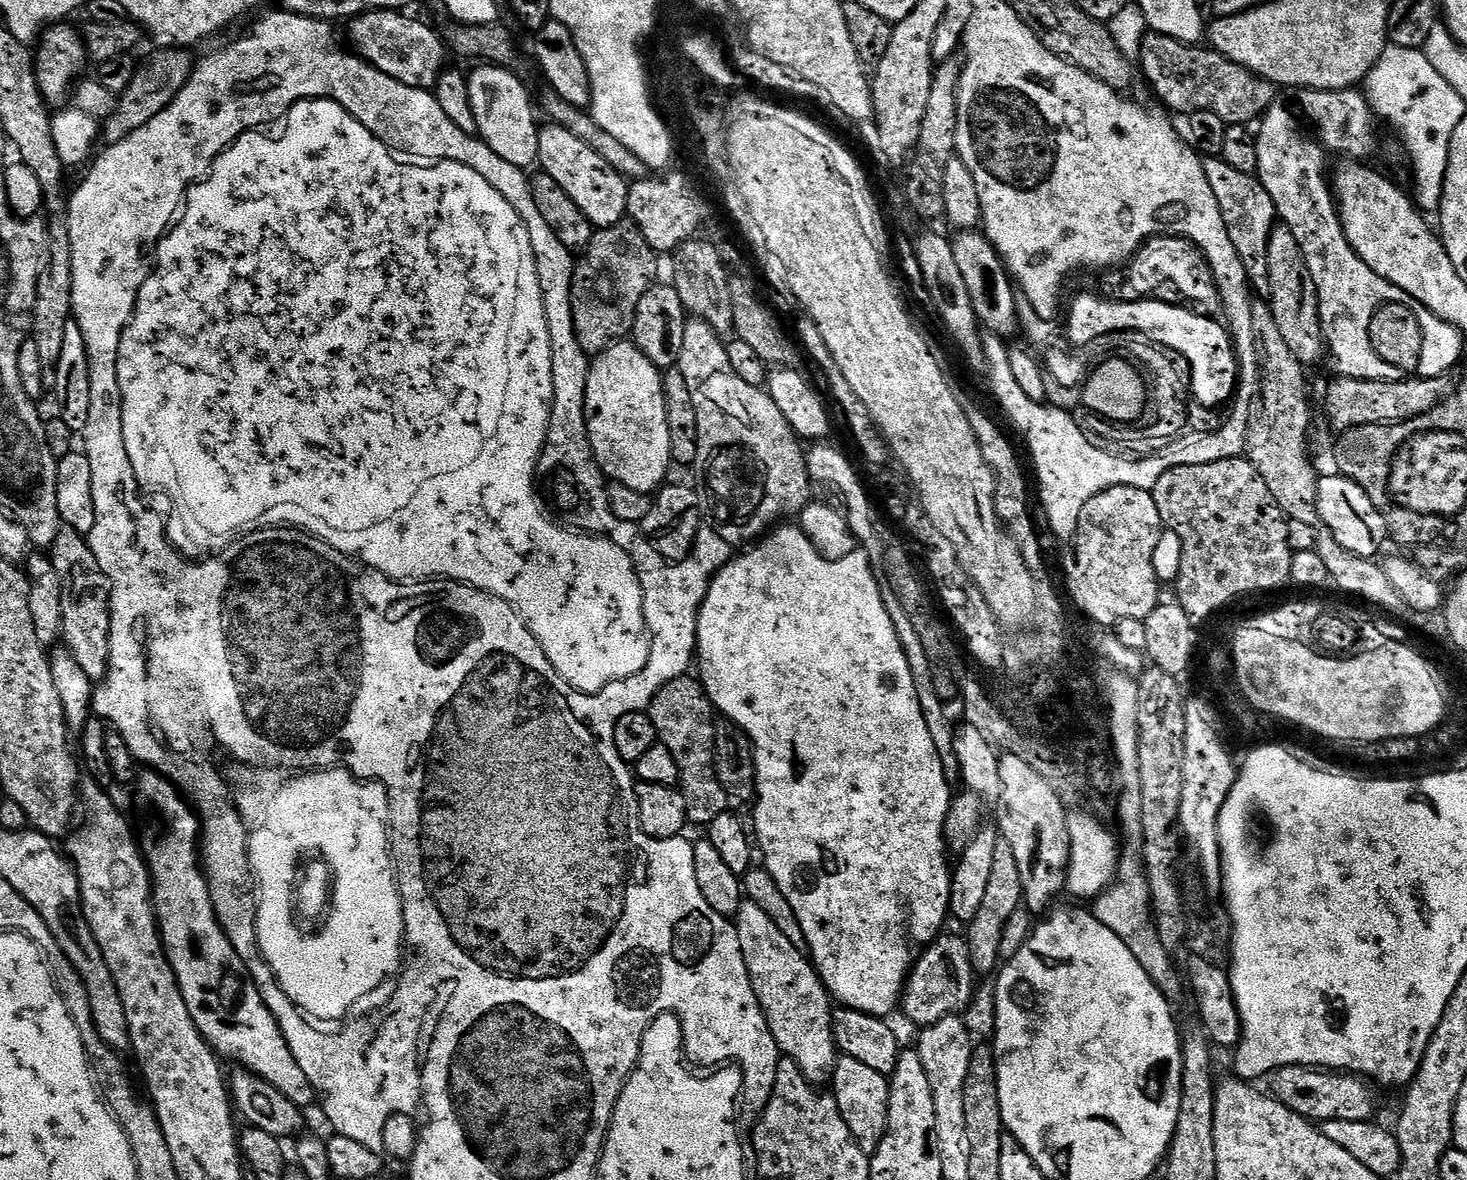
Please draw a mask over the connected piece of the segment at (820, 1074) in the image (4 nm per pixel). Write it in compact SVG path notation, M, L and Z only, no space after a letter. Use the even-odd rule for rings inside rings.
M745 899L740 905L734 923L754 994L762 1006L770 1034L774 1034L774 1042L778 1042L781 1053L795 1062L811 1084L827 1085L838 1059L832 1029L834 1001L824 988L816 967L753 900Z

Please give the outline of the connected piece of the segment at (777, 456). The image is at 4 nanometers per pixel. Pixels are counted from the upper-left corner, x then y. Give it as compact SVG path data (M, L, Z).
M695 318L689 319L686 330L682 334L682 354L680 355L678 367L682 378L686 378L686 386L690 390L690 398L694 398L694 410L698 414L698 458L694 465L694 471L696 471L694 488L700 497L703 523L713 528L717 532L718 538L722 538L726 543L733 546L739 546L739 544L744 544L740 546L748 546L759 541L773 526L779 525L783 521L780 520L783 516L795 517L803 511L813 499L814 483L811 477L808 476L805 449L800 449L802 447L801 441L786 422L786 418L782 418L782 410L778 410L778 406L774 406L772 397L768 395L763 387L755 388L750 381L743 380L736 373L736 368L732 365L732 356L724 349L723 342L725 341L721 338L721 335L717 334L709 325L706 325L704 321Z

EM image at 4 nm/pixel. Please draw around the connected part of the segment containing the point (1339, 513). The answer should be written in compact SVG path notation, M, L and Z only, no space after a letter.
M1339 474L1331 475L1319 477L1316 509L1320 515L1320 524L1328 527L1325 528L1327 535L1333 536L1338 546L1350 550L1350 554L1369 558L1379 557L1378 554L1383 550L1384 543L1387 545L1390 540L1386 518L1382 518L1378 506L1370 502L1370 494L1366 494L1366 490L1358 486L1358 482Z

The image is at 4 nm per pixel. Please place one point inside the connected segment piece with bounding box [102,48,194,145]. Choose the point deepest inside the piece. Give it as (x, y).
(156, 83)

